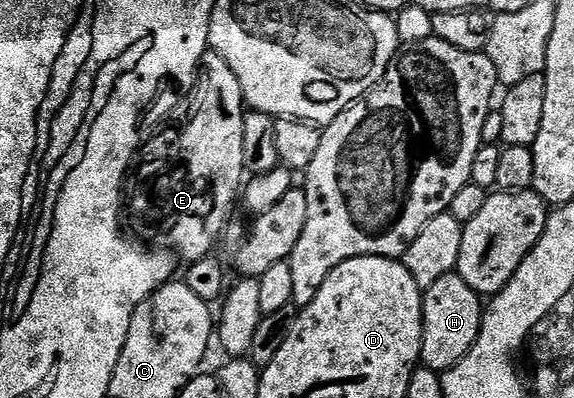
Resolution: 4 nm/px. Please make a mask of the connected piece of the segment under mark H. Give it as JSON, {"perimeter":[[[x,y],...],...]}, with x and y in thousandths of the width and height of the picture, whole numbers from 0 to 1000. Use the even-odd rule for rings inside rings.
{"perimeter":[[[798,688],[763,696],[756,716],[737,734],[739,756],[739,834],[735,837],[735,877],[732,912],[751,932],[772,937],[782,932],[826,867],[836,834],[840,751],[812,706]]]}

